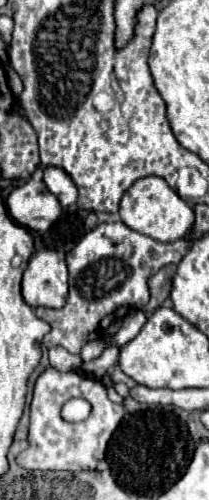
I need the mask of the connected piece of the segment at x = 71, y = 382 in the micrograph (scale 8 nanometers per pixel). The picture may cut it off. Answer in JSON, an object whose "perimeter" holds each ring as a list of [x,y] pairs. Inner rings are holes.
{"perimeter":[[[47,368],[35,382],[31,400],[31,424],[29,424],[29,448],[17,456],[17,464],[27,470],[95,470],[97,462],[105,458],[107,442],[111,440],[115,428],[125,416],[121,404],[113,404],[107,398],[105,386],[97,378],[81,376],[79,372],[59,372]],[[69,398],[85,398],[91,402],[93,410],[85,422],[69,424],[61,420],[61,406]]]}

